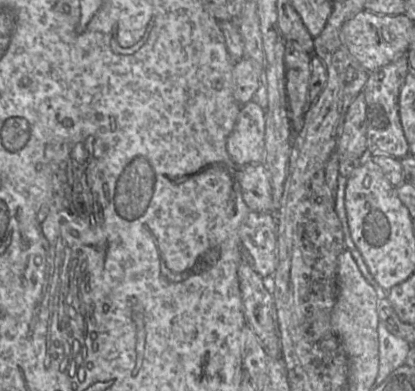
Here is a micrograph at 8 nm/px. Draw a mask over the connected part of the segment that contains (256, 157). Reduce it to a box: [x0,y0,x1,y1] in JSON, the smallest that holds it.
[227,102,265,166]

